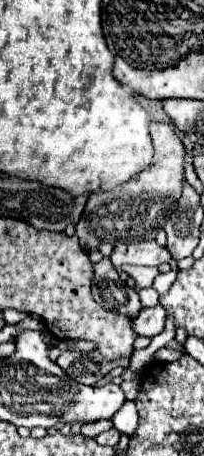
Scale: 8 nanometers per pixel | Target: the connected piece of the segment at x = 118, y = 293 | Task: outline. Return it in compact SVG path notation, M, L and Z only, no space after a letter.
M103 258L95 264L95 276L93 276L93 298L103 308L123 314L127 318L135 318L141 310L141 302L137 296L137 290L127 286L127 282L121 278L121 274L115 270L109 258Z

